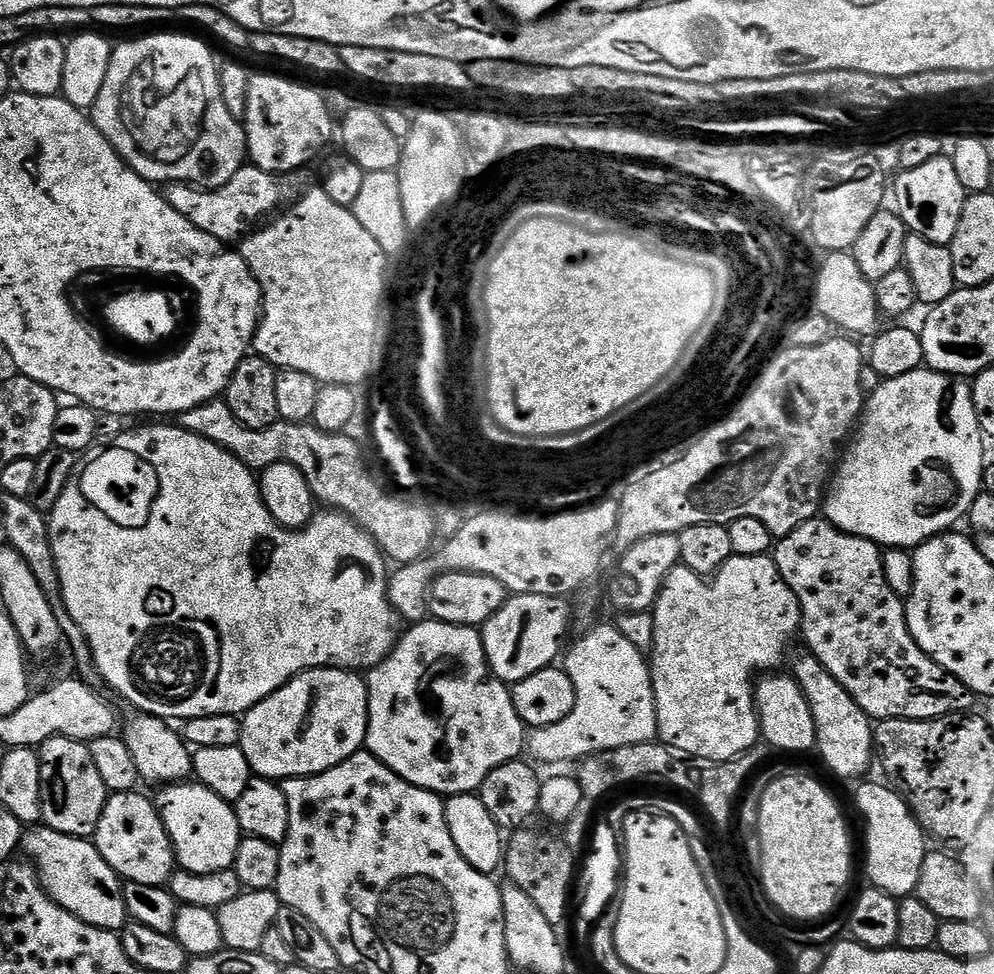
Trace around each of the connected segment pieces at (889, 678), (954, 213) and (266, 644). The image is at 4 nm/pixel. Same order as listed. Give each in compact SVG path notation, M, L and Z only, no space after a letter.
M817 518L807 520L805 524L798 526L798 530L794 530L789 536L779 537L774 544L774 559L782 578L786 582L786 586L790 586L790 590L794 590L794 594L800 603L802 637L804 636L805 642L808 643L807 651L811 655L817 656L822 662L822 666L826 666L826 670L830 670L830 674L834 674L834 678L838 678L838 682L852 695L854 702L858 702L858 706L862 706L864 713L873 721L938 720L941 716L968 714L975 709L972 707L978 703L978 700L974 693L961 680L954 678L954 674L950 674L945 668L938 666L938 662L930 659L918 646L918 642L914 642L914 638L908 629L908 614L905 601L898 594L894 594L894 590L890 590L890 582L886 582L886 574L882 570L884 558L879 544L861 536L846 534L842 530L838 530L833 524L828 523L827 520Z
M941 154L922 166L903 170L899 175L890 192L896 195L894 211L902 218L904 227L911 235L926 238L926 242L951 245L954 234L958 234L958 222L966 199L962 182L954 170L954 162Z
M156 422L153 428L140 428L137 432L124 432L121 436L116 436L108 445L103 442L97 443L79 457L76 468L72 471L72 477L68 479L66 490L62 490L62 498L52 507L50 519L48 521L48 533L52 539L52 549L54 550L54 562L58 566L58 578L60 579L60 597L64 600L66 610L70 618L82 630L84 637L88 639L88 648L92 651L92 662L95 671L104 675L104 680L116 692L121 692L130 703L141 713L150 716L159 716L161 720L169 722L187 722L199 716L209 716L210 714L226 714L227 716L243 717L244 713L249 712L262 698L274 694L274 690L281 688L287 680L293 680L302 672L309 672L312 668L350 668L353 670L371 670L377 664L381 664L390 653L392 646L398 639L396 624L398 617L392 611L392 603L388 600L388 577L390 575L389 565L386 557L374 541L372 536L363 532L351 518L342 512L335 510L324 510L319 514L313 515L311 522L299 530L282 528L278 521L266 510L262 502L259 491L254 490L254 476L246 465L234 454L230 454L222 446L210 442L205 436L194 434L190 430L177 426L172 422Z

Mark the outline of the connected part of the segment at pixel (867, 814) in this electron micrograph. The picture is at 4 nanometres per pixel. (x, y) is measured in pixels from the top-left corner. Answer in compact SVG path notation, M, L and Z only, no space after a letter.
M864 784L856 792L856 804L868 827L867 883L886 894L903 898L913 895L918 886L926 855L926 833L916 819L909 801L899 791L896 792L891 792L884 784Z

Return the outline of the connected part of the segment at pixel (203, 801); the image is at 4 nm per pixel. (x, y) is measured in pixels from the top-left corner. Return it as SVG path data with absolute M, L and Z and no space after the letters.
M177 782L159 789L154 803L172 839L174 860L183 871L210 874L233 867L242 833L238 826L236 809L214 790L199 782Z

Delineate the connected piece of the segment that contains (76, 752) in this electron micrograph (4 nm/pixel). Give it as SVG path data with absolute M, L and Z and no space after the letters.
M55 736L39 749L42 766L42 814L43 823L62 834L92 838L102 818L102 810L109 798L106 782L98 775L94 758L90 758L88 744L82 740Z

